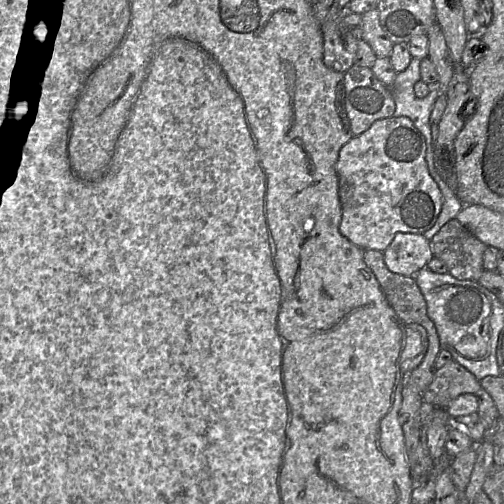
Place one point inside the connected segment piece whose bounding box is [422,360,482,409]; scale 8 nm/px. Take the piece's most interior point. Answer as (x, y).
(452, 380)

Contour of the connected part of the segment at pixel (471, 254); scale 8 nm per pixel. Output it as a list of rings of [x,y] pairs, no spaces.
[[[456,218],[449,220],[430,240],[433,257],[440,259],[448,268],[448,273],[459,280],[478,281],[483,267],[483,254],[487,245],[476,238]]]

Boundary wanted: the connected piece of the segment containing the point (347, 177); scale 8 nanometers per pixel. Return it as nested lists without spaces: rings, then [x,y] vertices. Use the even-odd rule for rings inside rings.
[[[406,116],[376,120],[369,129],[353,136],[339,151],[335,164],[341,203],[340,233],[363,250],[383,252],[399,232],[423,234],[441,211],[442,193],[429,174],[424,136]]]

